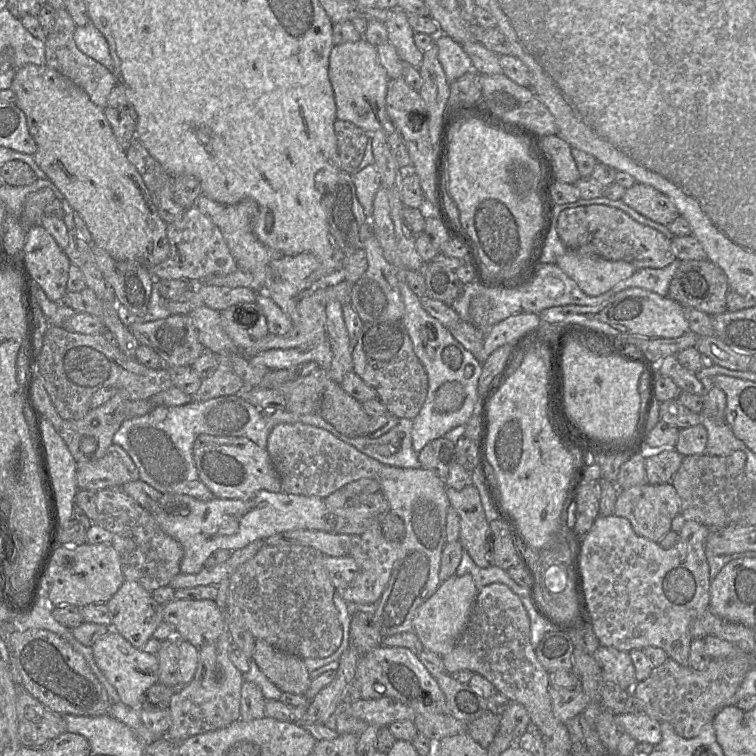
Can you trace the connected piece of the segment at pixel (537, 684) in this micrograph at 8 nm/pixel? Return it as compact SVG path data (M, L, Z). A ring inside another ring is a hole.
M492 583L478 591L468 623L452 651L442 657L446 672L470 670L489 680L499 693L511 702L525 707L532 727L539 732L547 749L570 752L571 740L565 723L557 719L552 710L549 694L549 672L541 665L530 640L530 620L519 597L505 584Z

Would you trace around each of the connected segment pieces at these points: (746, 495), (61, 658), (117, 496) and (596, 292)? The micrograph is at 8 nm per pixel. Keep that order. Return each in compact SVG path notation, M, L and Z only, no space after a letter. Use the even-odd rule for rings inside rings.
M735 451L729 456L695 454L684 456L682 463L671 480L680 500L680 513L685 520L693 520L709 528L725 528L743 518L743 512L755 492L755 484L745 473L746 455Z
M31 628L14 632L9 639L11 674L16 685L22 685L49 710L61 715L109 715L112 700L85 658L62 637L46 629Z
M107 487L97 491L96 506L95 523L113 534L112 545L119 555L124 579L139 583L149 592L162 586L168 586L172 578L180 573L180 562L184 551L179 542L166 534L158 525L153 514L124 493L121 487Z
M567 251L556 265L589 296L599 296L637 270L625 261L611 261L594 255Z

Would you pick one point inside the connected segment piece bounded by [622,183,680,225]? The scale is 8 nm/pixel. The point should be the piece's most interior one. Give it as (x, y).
(646, 200)

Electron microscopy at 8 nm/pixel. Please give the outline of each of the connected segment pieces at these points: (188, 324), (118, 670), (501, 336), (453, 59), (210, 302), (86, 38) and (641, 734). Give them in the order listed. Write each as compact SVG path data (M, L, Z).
M172 314L164 319L133 323L129 331L140 345L153 349L164 360L166 367L191 366L206 348L200 343L198 331L189 315Z
M113 628L94 643L92 650L97 666L116 689L120 701L134 709L140 709L145 692L158 682L157 655L134 647Z
M521 313L512 315L495 324L484 339L484 347L478 356L482 364L499 347L512 344L518 337L527 331L538 329L541 319L537 313Z
M443 33L438 34L434 42L438 47L438 59L449 84L473 70L472 61L463 50L462 44Z
M197 283L196 291L204 305L222 311L238 303L256 302L257 292L247 287L227 287Z
M90 21L85 26L78 26L74 32L78 49L96 60L113 73L114 61L104 35Z
M645 713L618 714L614 717L623 733L628 733L637 742L647 742L655 746L662 740L660 722Z

